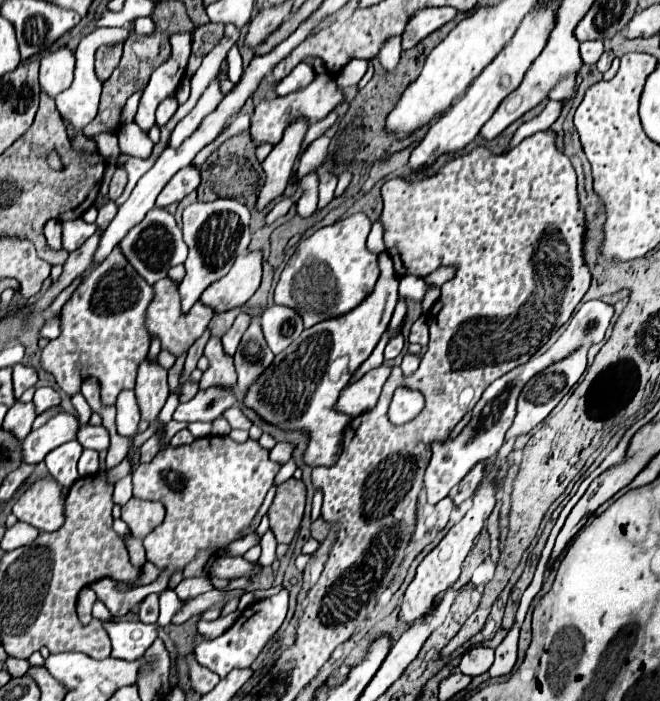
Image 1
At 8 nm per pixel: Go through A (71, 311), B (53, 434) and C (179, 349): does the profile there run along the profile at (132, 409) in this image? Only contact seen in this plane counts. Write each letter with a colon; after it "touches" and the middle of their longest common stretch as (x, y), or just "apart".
A: touches (120, 392)
B: apart
C: apart

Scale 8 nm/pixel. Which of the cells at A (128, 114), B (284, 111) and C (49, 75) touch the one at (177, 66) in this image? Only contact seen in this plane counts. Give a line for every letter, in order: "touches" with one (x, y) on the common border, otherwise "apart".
A: touches (138, 106)
B: apart
C: apart

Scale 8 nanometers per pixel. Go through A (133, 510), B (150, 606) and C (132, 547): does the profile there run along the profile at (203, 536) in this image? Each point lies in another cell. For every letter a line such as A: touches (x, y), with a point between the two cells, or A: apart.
A: touches (157, 502)
B: touches (147, 595)
C: touches (144, 549)

